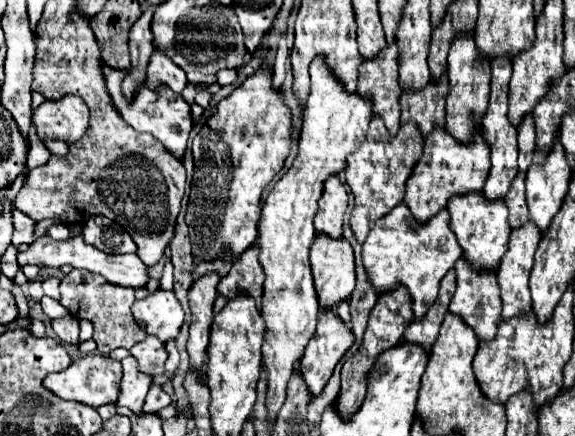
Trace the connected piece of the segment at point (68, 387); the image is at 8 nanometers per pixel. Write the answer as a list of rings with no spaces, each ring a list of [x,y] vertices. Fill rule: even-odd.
[[[90,354],[84,358],[74,360],[66,370],[48,374],[44,378],[44,388],[54,392],[62,400],[72,400],[88,406],[102,406],[102,404],[114,404],[120,394],[120,376],[122,376],[122,364],[110,360],[108,356]]]

